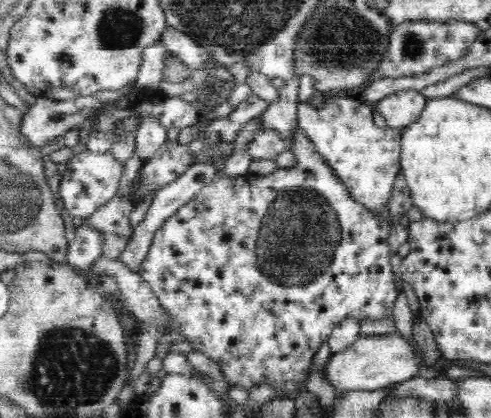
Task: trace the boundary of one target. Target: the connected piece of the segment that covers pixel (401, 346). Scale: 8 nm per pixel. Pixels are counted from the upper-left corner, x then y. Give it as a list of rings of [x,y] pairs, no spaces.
[[[398,333],[388,335],[360,335],[348,348],[329,357],[323,368],[323,374],[334,386],[335,392],[378,390],[388,384],[404,382],[408,378],[416,377],[420,360],[414,352],[414,346],[408,340],[400,338]]]

